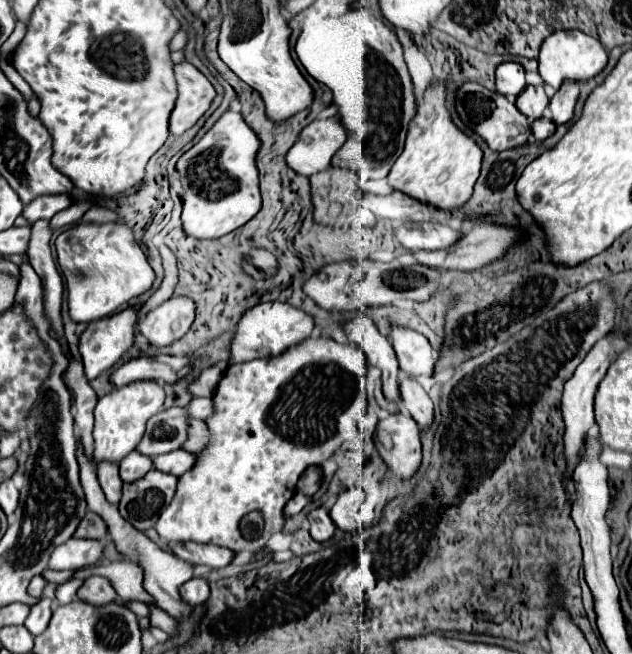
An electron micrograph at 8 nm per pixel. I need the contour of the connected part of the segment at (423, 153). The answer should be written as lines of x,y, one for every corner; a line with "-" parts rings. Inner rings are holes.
433,79
431,85
415,95
417,113
409,125
403,153
393,163
387,181
393,189
403,191
419,201
433,203
443,209
461,207
473,193
473,185
481,171
483,151
465,131
461,131
447,109
447,87

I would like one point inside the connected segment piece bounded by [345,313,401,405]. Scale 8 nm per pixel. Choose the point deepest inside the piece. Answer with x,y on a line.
361,330

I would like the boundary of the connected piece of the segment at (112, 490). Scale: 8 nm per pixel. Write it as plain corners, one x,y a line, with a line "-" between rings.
101,463
99,465
99,483
101,483
101,489
103,493
107,495
107,501
117,505
121,501
121,477
119,477
119,471
117,471
117,465
111,465
111,463

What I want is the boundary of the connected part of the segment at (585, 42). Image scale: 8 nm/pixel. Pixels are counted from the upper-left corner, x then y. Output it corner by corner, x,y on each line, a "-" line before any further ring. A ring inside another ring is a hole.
563,29
551,33
543,43
539,51
539,75
543,81
555,89
561,87
563,79
573,79
573,81
587,81
595,77
605,65
607,65
607,51
601,47
597,39
591,35
579,31
579,29

